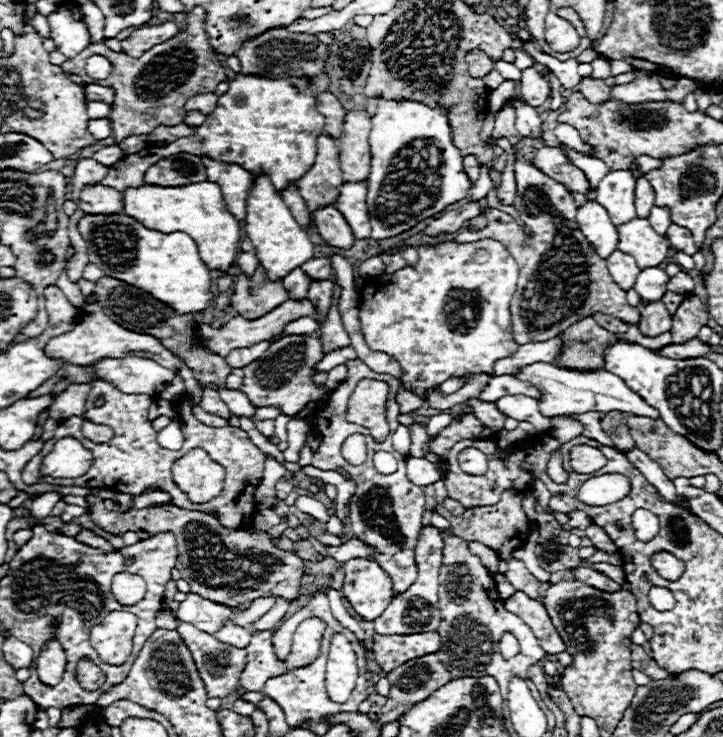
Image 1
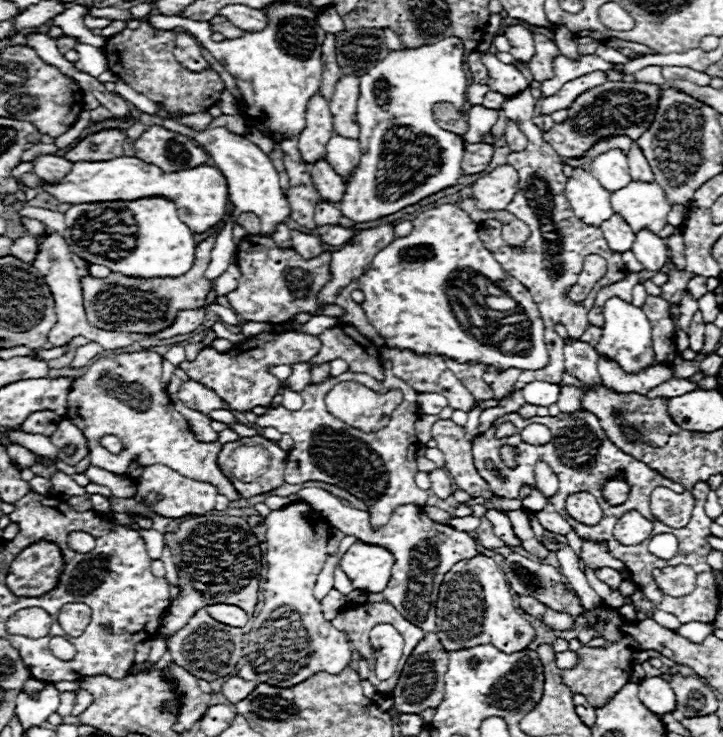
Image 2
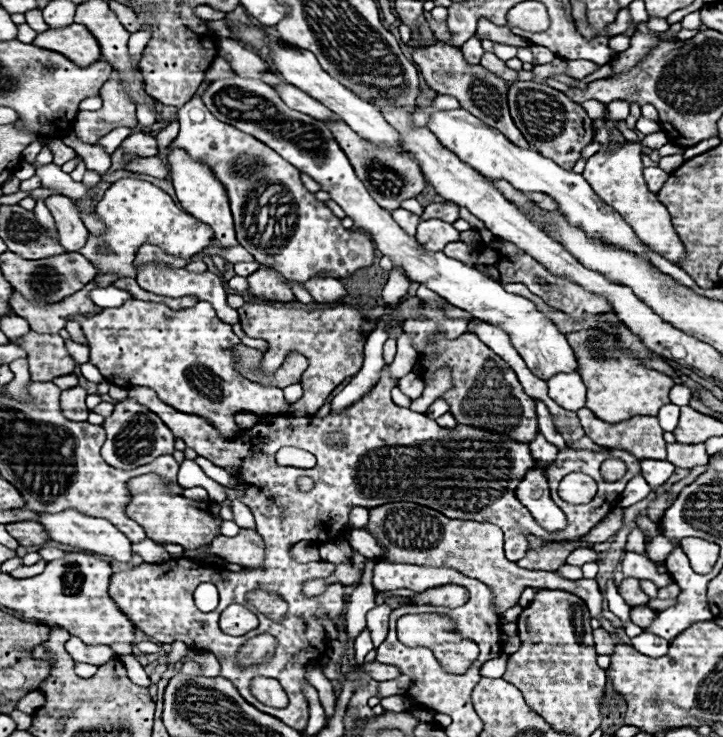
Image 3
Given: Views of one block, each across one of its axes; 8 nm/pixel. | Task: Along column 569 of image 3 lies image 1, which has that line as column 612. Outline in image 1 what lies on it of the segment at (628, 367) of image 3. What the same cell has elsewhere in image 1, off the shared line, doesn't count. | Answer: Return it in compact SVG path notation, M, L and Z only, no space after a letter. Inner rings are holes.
M586 316L584 320L572 324L572 328L566 328L562 334L562 340L566 342L566 350L562 358L556 360L562 368L602 368L604 366L604 346L608 342L616 342L618 336L604 330L596 324L592 316Z

